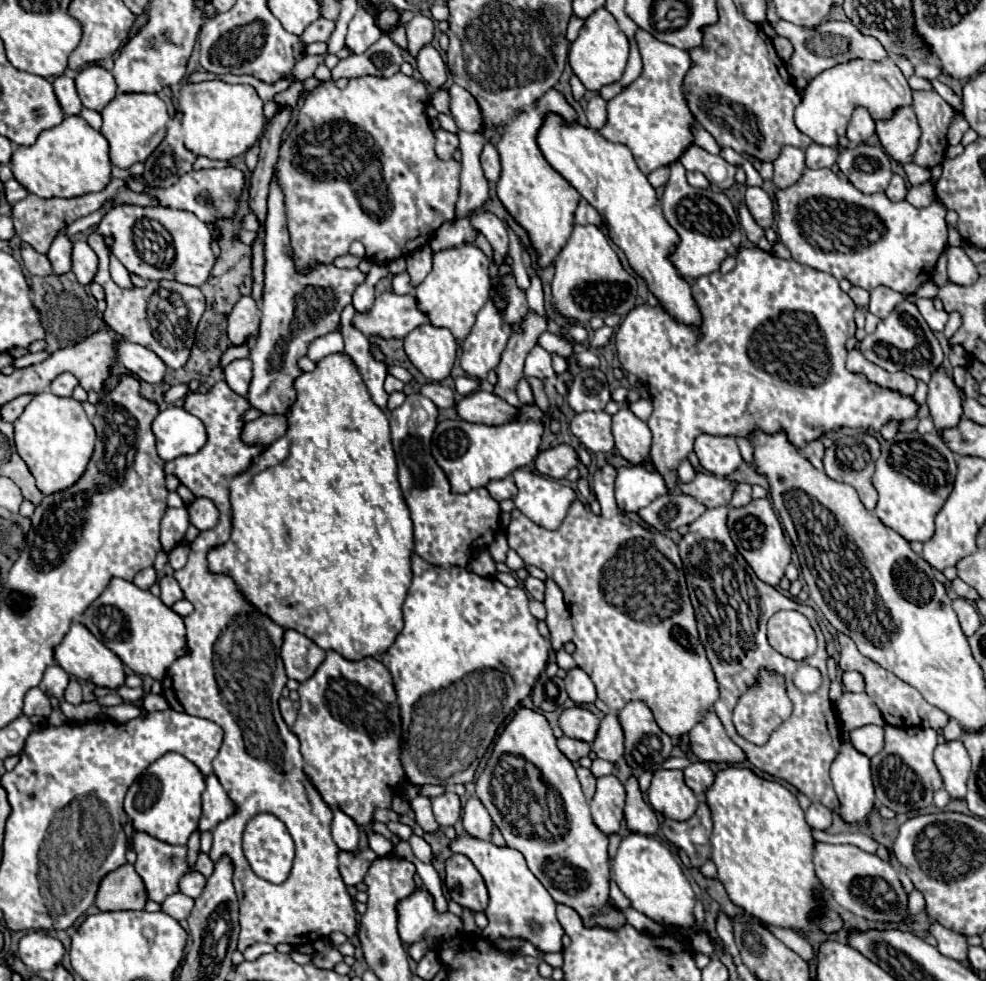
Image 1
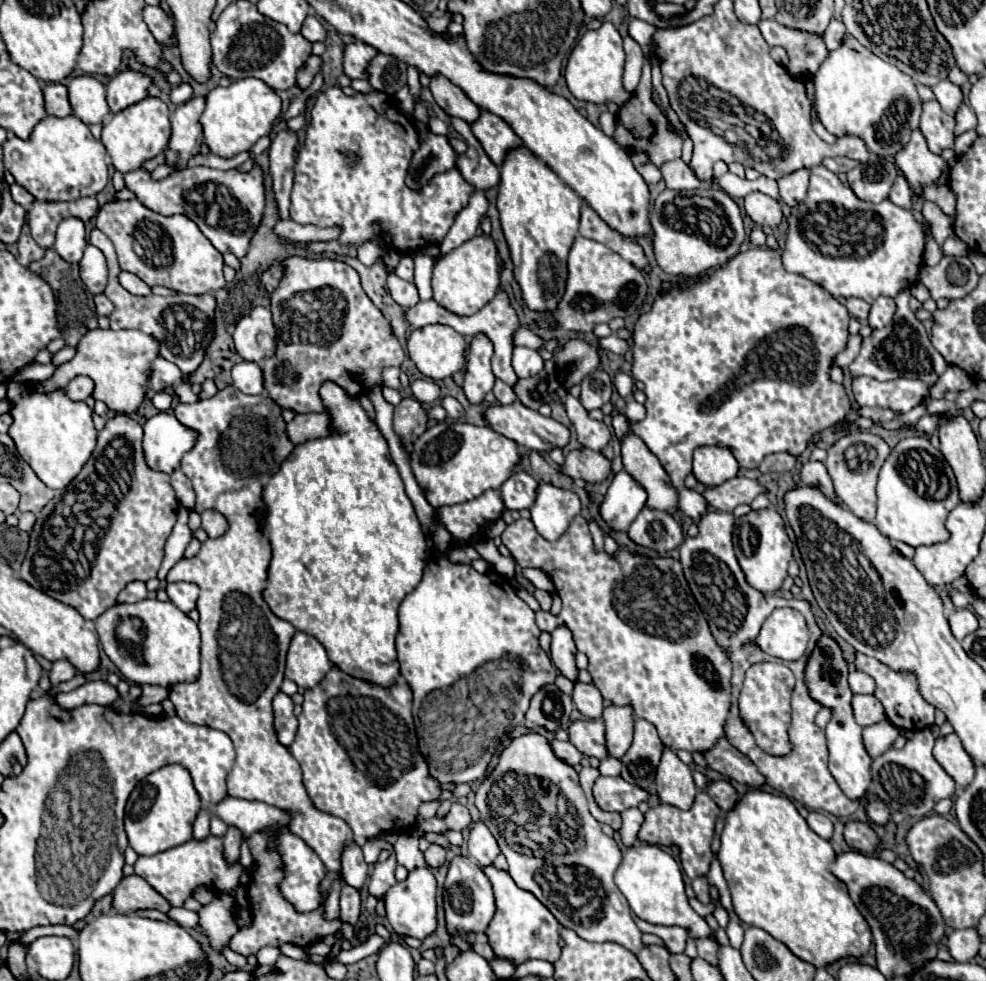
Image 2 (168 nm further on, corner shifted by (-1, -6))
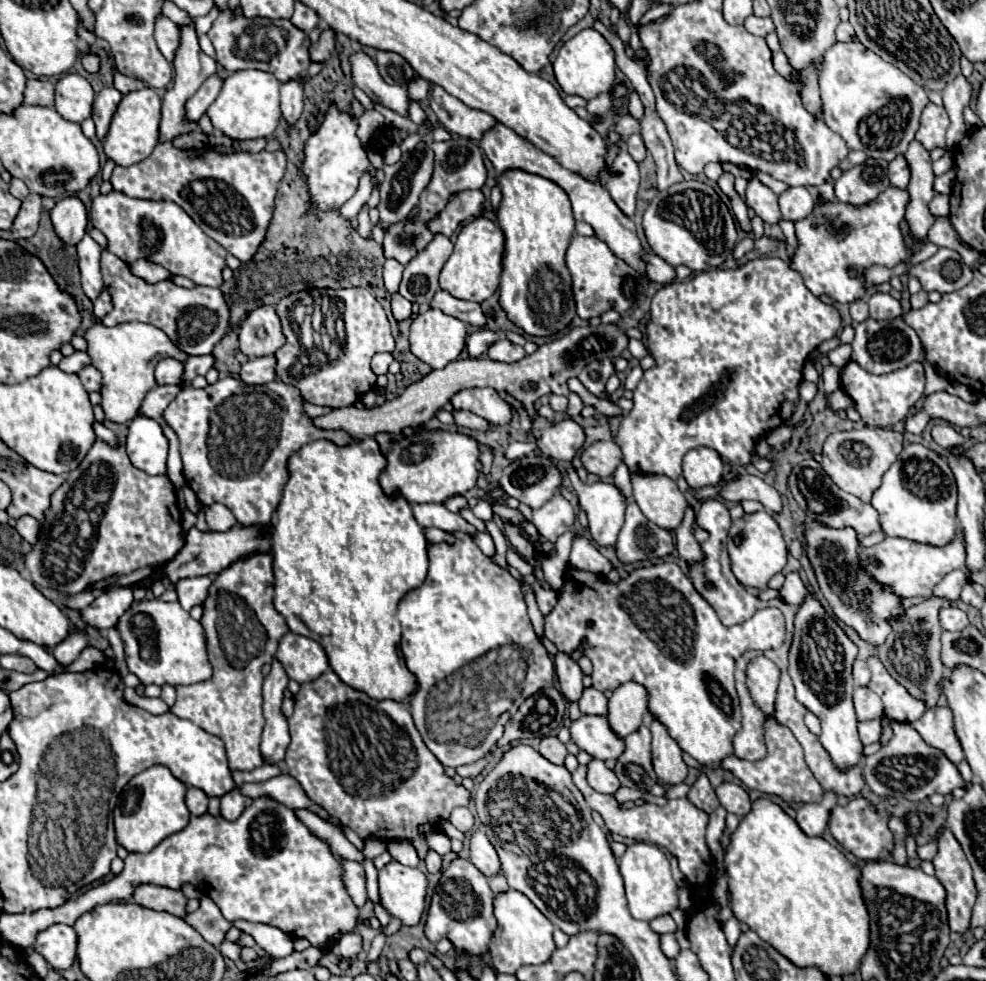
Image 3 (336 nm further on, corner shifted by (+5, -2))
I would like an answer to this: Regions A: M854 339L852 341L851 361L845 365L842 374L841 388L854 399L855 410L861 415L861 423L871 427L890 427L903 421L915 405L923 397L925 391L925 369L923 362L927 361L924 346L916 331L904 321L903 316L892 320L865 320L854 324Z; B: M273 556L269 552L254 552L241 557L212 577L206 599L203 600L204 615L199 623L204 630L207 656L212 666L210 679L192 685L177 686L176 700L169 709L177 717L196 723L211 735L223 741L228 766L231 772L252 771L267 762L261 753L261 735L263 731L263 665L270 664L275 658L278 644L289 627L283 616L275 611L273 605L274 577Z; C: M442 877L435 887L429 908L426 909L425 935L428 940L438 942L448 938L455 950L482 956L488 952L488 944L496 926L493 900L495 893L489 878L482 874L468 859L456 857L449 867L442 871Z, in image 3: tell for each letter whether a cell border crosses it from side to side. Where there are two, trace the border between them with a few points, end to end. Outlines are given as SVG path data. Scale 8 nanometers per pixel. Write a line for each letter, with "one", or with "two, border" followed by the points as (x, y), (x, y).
A: two, border (850, 361), (874, 374), (903, 368), (911, 362), (919, 361), (922, 364)
B: one
C: one

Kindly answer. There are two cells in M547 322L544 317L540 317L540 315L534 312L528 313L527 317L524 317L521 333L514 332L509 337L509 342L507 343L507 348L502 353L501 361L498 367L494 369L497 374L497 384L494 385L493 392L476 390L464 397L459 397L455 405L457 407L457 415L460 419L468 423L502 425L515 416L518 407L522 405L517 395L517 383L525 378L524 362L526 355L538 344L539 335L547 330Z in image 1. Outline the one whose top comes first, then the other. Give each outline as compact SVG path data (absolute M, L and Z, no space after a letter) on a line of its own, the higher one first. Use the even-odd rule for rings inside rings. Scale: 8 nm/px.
M528 313L527 317L524 317L521 333L514 332L509 337L501 361L494 369L497 374L497 384L494 385L493 394L502 397L503 401L512 407L518 408L522 405L517 395L517 383L525 378L526 355L538 344L539 335L547 330L547 322L537 313Z
M482 390L459 397L455 405L460 419L485 425L502 425L518 411L518 408L503 401L502 397Z

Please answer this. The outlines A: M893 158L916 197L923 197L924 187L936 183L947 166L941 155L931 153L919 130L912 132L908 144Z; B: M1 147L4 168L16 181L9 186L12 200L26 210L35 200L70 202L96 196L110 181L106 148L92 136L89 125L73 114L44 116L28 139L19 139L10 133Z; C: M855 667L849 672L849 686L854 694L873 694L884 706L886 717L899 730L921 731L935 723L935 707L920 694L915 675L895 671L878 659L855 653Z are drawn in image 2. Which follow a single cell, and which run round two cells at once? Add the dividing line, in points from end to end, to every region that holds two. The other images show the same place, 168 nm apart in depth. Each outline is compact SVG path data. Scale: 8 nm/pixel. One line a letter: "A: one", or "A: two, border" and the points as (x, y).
A: one
B: two, border (16, 184), (21, 184), (35, 199)
C: two, border (854, 668), (864, 670), (873, 678), (873, 693)

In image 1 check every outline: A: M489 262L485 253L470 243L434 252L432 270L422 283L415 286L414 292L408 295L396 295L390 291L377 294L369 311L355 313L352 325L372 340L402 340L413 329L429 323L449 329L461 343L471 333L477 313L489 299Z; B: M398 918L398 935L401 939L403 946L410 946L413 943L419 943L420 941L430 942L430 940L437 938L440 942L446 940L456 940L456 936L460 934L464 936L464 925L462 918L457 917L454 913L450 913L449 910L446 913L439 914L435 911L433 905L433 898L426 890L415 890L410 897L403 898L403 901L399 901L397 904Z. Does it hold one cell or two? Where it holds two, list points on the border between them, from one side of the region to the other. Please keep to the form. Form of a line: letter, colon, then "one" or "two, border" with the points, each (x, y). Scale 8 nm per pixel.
A: two, border (414, 292), (415, 305), (428, 322)
B: one

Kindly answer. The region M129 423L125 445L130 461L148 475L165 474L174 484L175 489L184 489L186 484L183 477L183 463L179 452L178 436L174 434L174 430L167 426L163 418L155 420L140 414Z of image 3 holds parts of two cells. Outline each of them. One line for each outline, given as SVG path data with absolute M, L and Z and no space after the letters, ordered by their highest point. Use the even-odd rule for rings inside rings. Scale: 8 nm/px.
M139 414L129 423L125 445L130 461L148 475L166 474L169 442L159 420Z
M159 418L160 425L163 427L164 435L169 442L169 452L167 457L166 476L174 484L174 488L182 490L186 487L185 478L183 477L183 463L179 452L178 436L174 434L170 426L167 426L163 418Z

